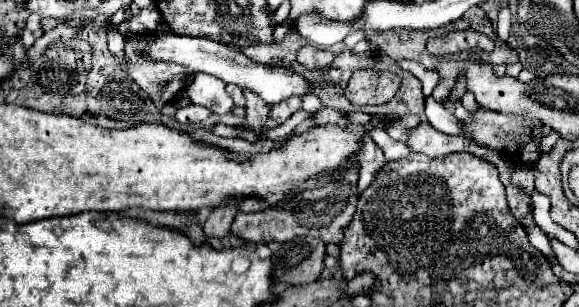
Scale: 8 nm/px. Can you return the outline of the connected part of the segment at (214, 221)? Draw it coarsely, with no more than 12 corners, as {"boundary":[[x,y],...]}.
{"boundary":[[235,202],[211,210],[205,226],[207,238],[229,232],[237,212]]}

